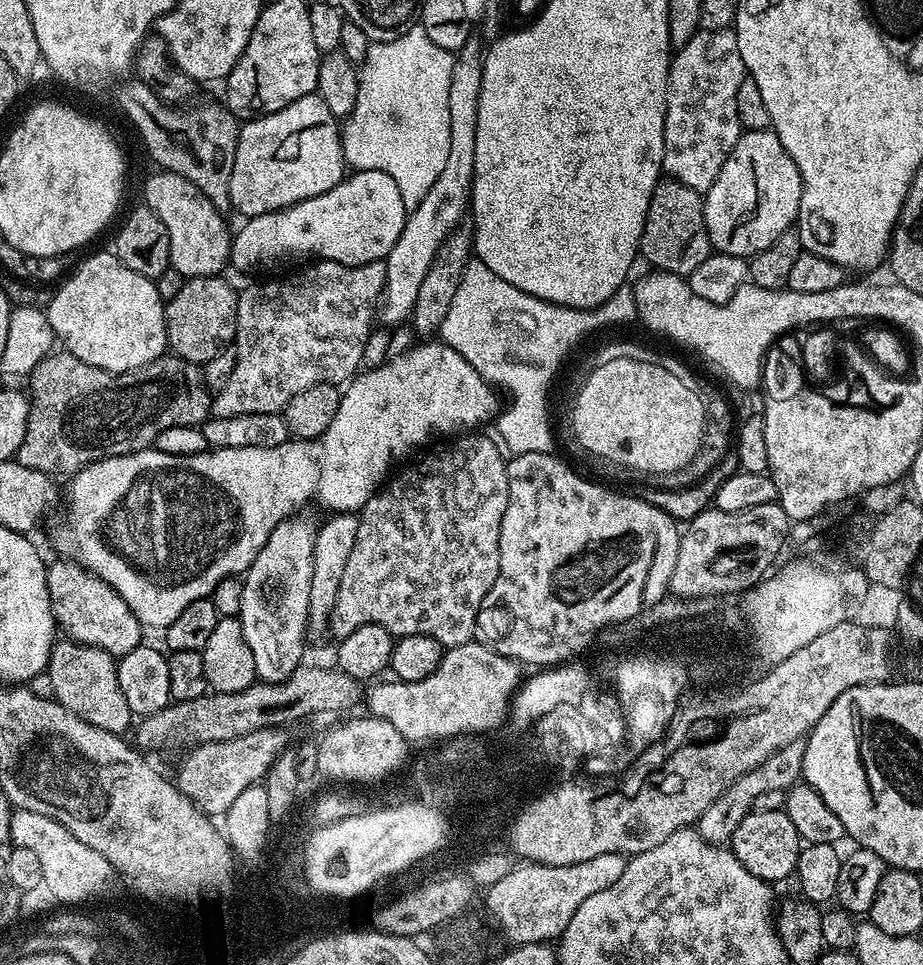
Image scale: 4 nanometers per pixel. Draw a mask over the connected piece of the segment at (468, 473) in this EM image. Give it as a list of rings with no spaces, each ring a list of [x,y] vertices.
[[[461,434],[417,464],[401,467],[400,473],[397,471],[364,503],[358,513],[360,525],[354,548],[328,619],[333,637],[350,634],[363,624],[382,626],[396,638],[410,634],[429,636],[445,649],[467,644],[475,637],[482,598],[486,598],[494,578],[498,578],[498,542],[502,514],[506,514],[508,505],[508,466],[495,439],[472,435],[476,434]]]

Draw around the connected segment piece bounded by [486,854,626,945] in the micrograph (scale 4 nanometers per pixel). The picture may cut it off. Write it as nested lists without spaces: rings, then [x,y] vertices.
[[[598,854],[598,858],[586,858],[586,862],[574,862],[570,866],[517,863],[506,878],[486,888],[488,912],[513,945],[555,941],[563,936],[566,926],[570,926],[570,918],[574,918],[586,898],[598,894],[598,890],[606,890],[606,886],[614,886],[622,878],[625,863],[625,857],[618,854]]]

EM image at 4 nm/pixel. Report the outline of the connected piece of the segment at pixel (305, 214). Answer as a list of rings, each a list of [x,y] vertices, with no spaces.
[[[382,170],[353,171],[326,194],[245,219],[244,225],[235,229],[230,264],[240,272],[252,272],[255,268],[272,268],[279,260],[295,256],[333,260],[342,266],[385,261],[402,234],[405,217],[402,194],[398,194],[390,174],[382,174]]]

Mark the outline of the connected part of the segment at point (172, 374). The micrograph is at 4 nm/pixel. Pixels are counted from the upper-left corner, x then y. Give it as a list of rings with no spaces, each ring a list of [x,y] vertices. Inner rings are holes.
[[[63,350],[53,351],[51,354],[45,356],[43,360],[40,360],[36,368],[27,377],[28,388],[26,387],[26,392],[30,397],[28,401],[28,421],[26,422],[24,441],[18,446],[14,459],[17,464],[26,466],[30,470],[46,472],[53,478],[59,478],[59,476],[68,478],[80,468],[85,468],[88,464],[98,462],[102,458],[125,456],[143,448],[151,448],[159,441],[156,439],[159,438],[160,432],[168,432],[171,428],[176,427],[188,428],[191,424],[196,424],[196,426],[203,425],[204,421],[210,416],[213,397],[213,393],[211,391],[208,392],[207,382],[204,381],[204,370],[201,365],[188,363],[173,354],[165,354],[159,356],[157,360],[152,360],[146,366],[135,368],[129,372],[107,372],[98,366],[90,366],[86,362],[82,362],[82,358],[74,358],[74,354],[70,354],[69,352]]]

